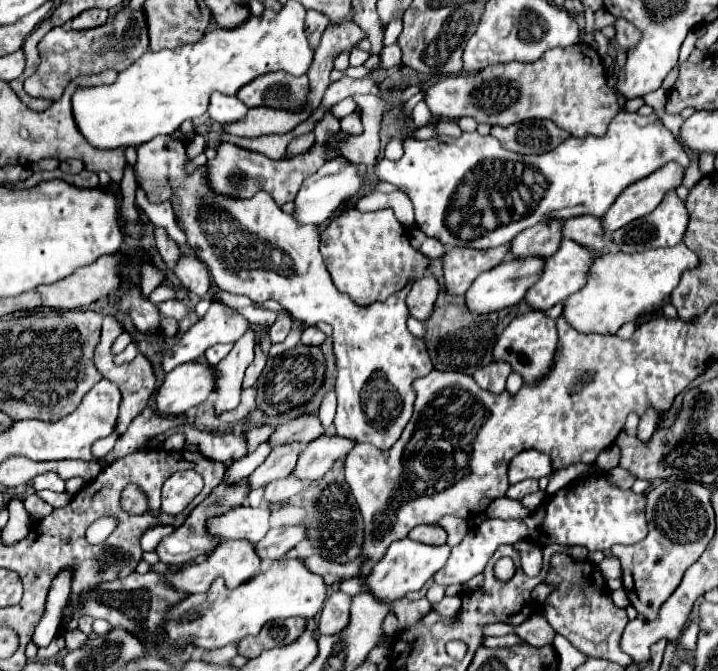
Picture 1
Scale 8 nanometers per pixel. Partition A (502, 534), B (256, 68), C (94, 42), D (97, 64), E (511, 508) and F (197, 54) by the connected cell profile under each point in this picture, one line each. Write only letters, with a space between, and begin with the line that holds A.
A
B F
C D
E

